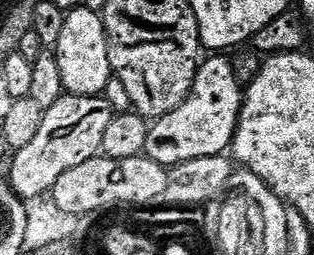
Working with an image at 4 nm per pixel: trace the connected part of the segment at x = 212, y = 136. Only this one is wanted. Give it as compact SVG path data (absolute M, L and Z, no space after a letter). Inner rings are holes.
M206 62L199 66L197 74L200 81L191 84L196 93L188 93L180 107L159 118L148 130L143 156L167 169L193 159L221 156L233 144L244 95L236 95L238 89L232 85L212 87L212 65Z

